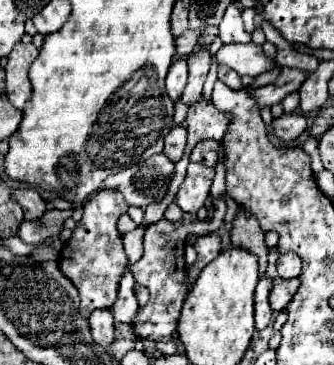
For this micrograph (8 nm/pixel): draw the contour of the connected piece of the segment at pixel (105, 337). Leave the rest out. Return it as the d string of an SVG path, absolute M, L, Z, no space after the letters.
M98 309L88 317L92 337L100 347L108 347L114 339L114 317L110 315L110 309Z

